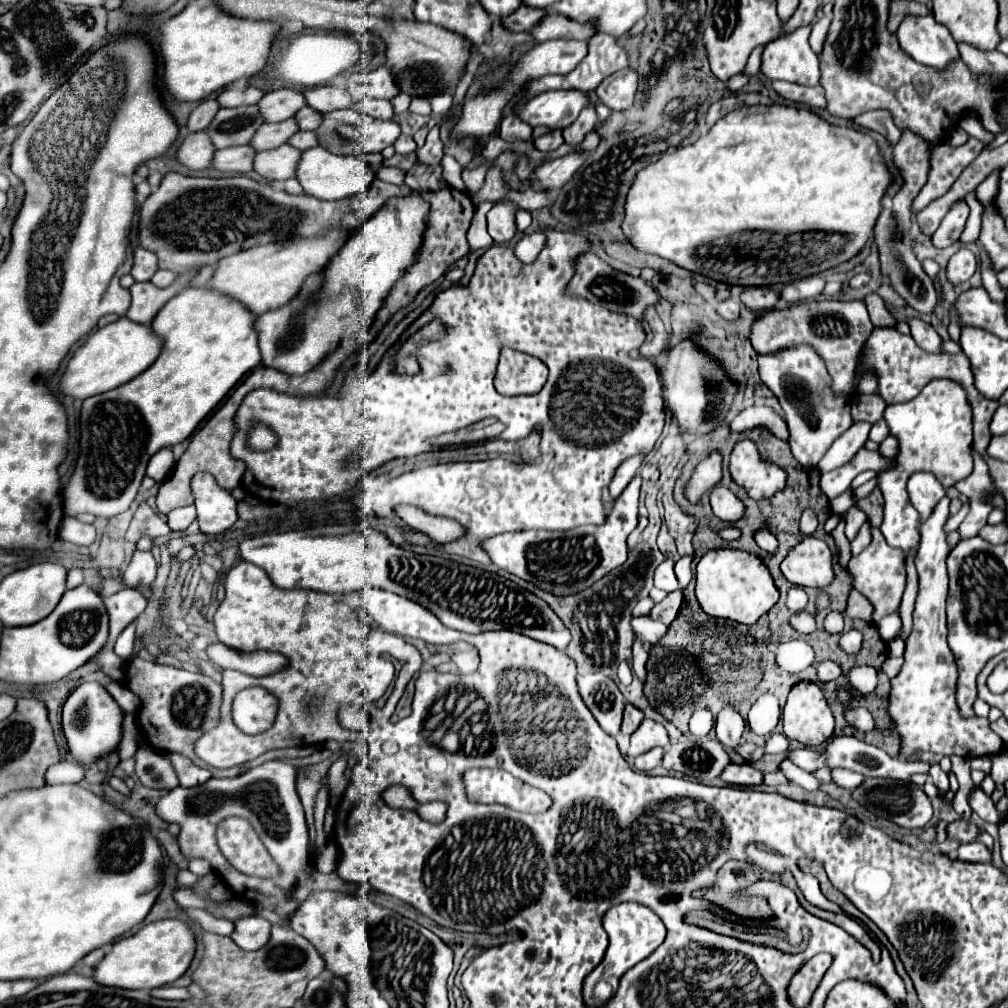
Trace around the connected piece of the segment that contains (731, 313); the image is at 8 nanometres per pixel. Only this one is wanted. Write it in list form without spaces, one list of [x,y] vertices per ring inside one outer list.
[[[738,299],[720,301],[720,303],[716,303],[716,311],[718,311],[718,315],[722,315],[724,319],[734,321],[734,319],[738,319],[738,315],[740,315],[740,301],[738,301]]]

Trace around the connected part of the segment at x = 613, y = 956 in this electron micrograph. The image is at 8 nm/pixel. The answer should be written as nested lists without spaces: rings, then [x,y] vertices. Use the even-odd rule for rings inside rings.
[[[634,901],[610,907],[602,917],[602,925],[610,937],[610,945],[602,963],[584,979],[584,999],[589,1007],[599,1007],[605,1004],[617,991],[624,971],[634,967],[638,961],[646,959],[658,945],[662,945],[666,937],[666,927],[660,921],[660,917],[652,909]]]

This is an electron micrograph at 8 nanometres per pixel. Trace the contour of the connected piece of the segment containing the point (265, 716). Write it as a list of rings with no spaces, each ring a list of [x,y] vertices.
[[[250,687],[234,697],[232,721],[240,731],[252,727],[268,727],[268,721],[276,719],[276,711],[278,699],[272,693],[266,693],[262,687]]]

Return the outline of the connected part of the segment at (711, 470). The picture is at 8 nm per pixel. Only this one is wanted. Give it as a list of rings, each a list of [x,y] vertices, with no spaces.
[[[712,453],[708,459],[704,459],[694,475],[692,475],[692,481],[686,489],[686,495],[690,497],[690,501],[696,501],[700,495],[704,495],[706,491],[710,491],[720,479],[722,479],[722,457],[718,453]]]

